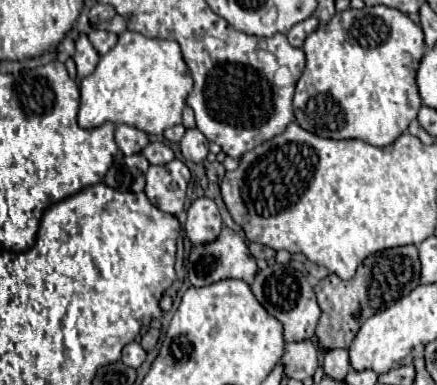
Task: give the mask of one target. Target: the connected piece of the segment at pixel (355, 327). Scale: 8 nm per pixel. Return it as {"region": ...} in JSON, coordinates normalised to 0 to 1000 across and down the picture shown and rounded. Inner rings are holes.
{"region":[[[922,636],[867,652],[835,673],[817,714],[799,730],[776,725],[771,714],[748,714],[721,740],[725,787],[735,797],[735,823],[725,839],[725,875],[735,896],[757,912],[776,901],[799,901],[826,855],[826,844],[858,818],[863,808],[876,808],[895,797],[908,777],[936,766],[959,740],[959,668],[950,636]]]}

